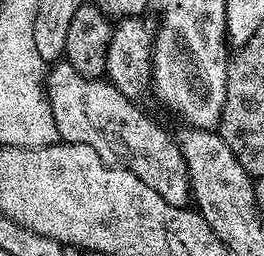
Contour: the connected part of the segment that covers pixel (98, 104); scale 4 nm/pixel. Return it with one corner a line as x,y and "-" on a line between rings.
64,59
51,64
46,74
46,98
56,121
59,138
67,145
87,145
112,165
132,171
164,203
185,206
191,200
190,176
177,140
169,137
152,118
137,109
109,80
85,77

